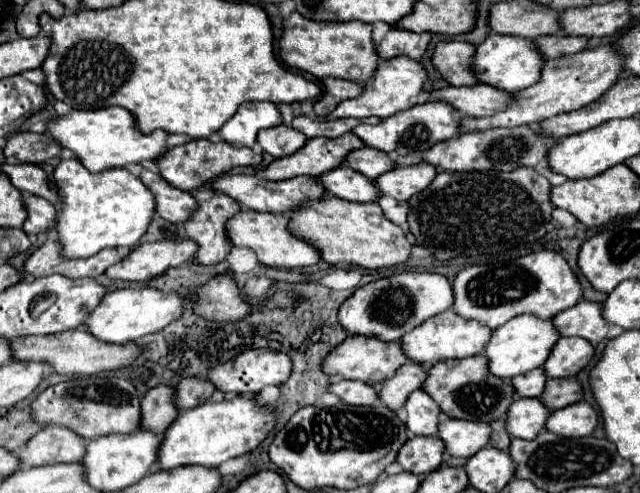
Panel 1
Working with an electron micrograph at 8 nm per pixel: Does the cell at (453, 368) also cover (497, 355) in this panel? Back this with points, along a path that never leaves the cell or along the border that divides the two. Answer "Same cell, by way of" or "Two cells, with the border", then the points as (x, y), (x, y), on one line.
Two cells, with the border (483, 354), (485, 355), (485, 360), (488, 360), (488, 371), (494, 377), (499, 377), (501, 380), (509, 380)

